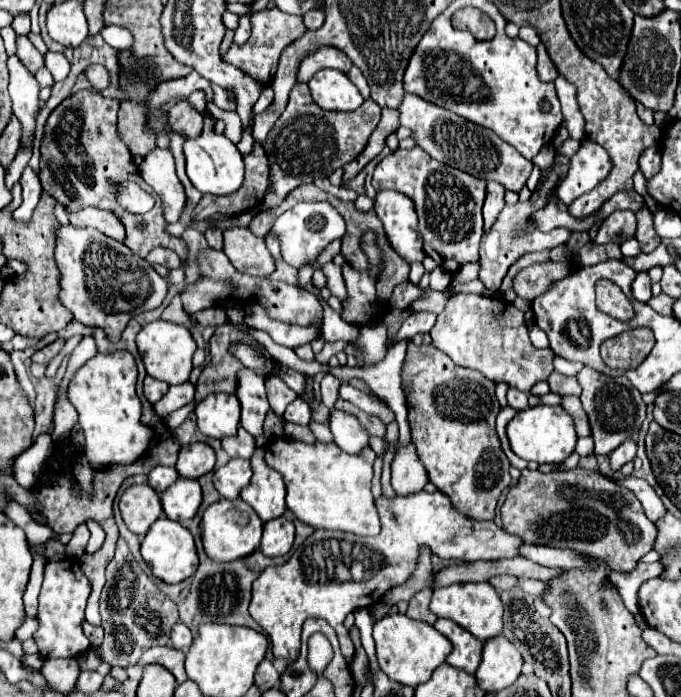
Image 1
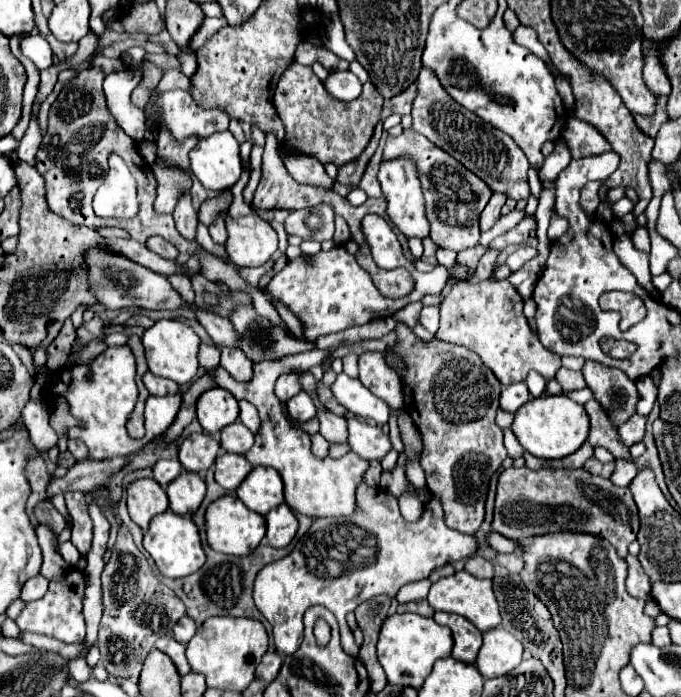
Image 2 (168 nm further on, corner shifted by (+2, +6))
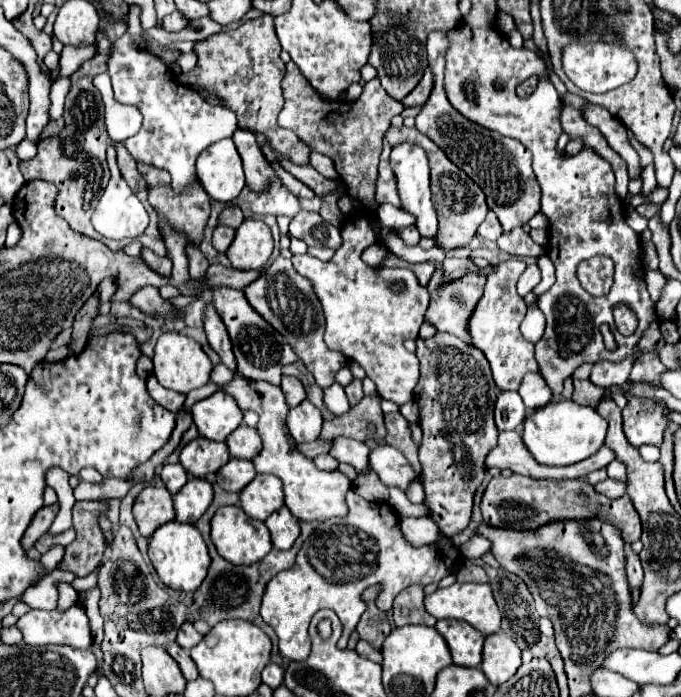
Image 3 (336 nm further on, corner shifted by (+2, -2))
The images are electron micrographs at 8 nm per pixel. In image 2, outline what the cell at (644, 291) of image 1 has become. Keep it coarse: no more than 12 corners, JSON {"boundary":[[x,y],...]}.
{"boundary":[[645,226],[633,232],[633,242],[637,248],[649,252],[649,234]]}

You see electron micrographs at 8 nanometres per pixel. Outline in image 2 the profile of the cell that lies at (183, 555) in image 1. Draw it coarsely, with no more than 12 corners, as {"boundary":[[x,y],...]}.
{"boundary":[[151,520],[145,550],[159,572],[185,578],[205,564],[195,522]]}

